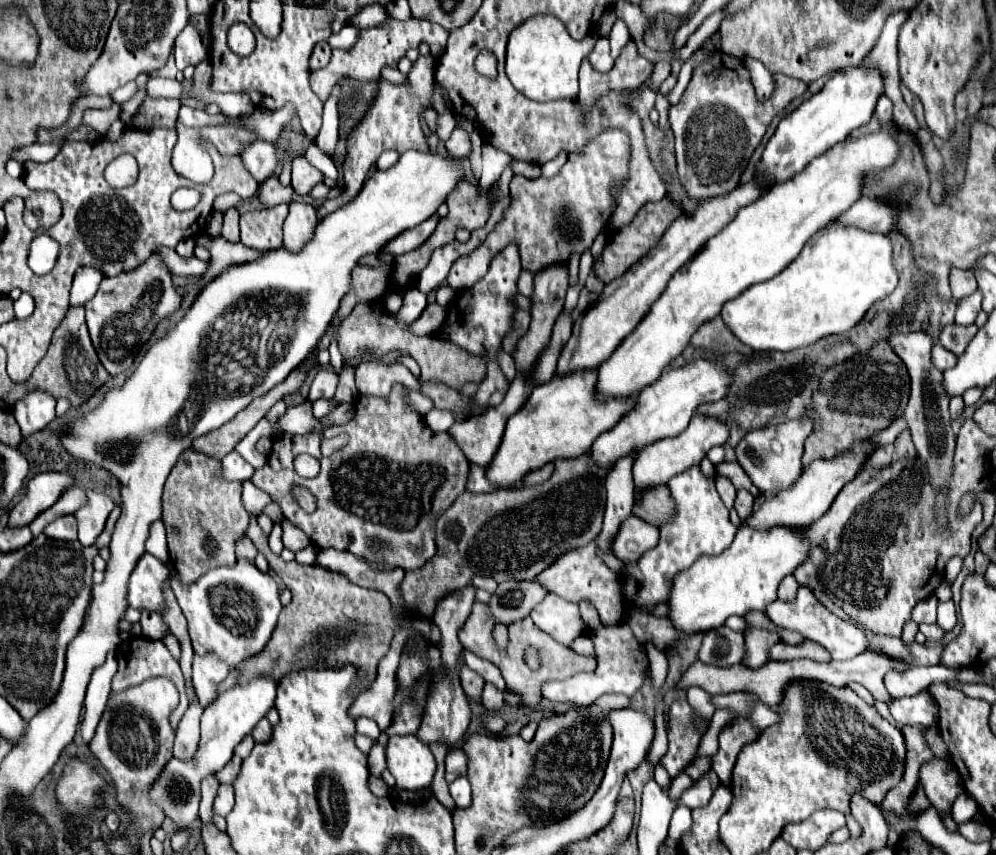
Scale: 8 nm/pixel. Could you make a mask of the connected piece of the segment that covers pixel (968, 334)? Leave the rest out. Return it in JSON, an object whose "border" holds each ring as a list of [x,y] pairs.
{"border":[[[950,324],[948,328],[944,328],[944,332],[940,332],[940,344],[950,350],[956,356],[962,356],[966,346],[970,344],[972,336],[978,332],[978,328],[972,326],[958,326],[958,324]]]}

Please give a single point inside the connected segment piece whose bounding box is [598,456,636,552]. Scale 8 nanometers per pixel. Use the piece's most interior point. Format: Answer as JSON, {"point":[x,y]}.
{"point":[620,489]}

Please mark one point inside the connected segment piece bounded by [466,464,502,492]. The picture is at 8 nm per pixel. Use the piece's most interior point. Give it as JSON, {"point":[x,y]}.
{"point":[477,482]}

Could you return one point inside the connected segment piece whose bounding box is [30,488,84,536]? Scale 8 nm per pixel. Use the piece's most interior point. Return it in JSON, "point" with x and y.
{"point":[74,498]}

